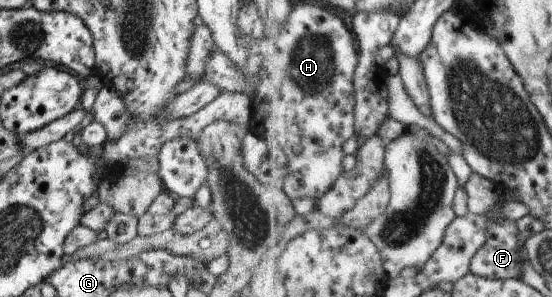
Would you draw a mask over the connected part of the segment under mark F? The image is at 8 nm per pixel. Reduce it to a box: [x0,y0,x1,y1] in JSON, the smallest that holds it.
[471,204,526,279]

